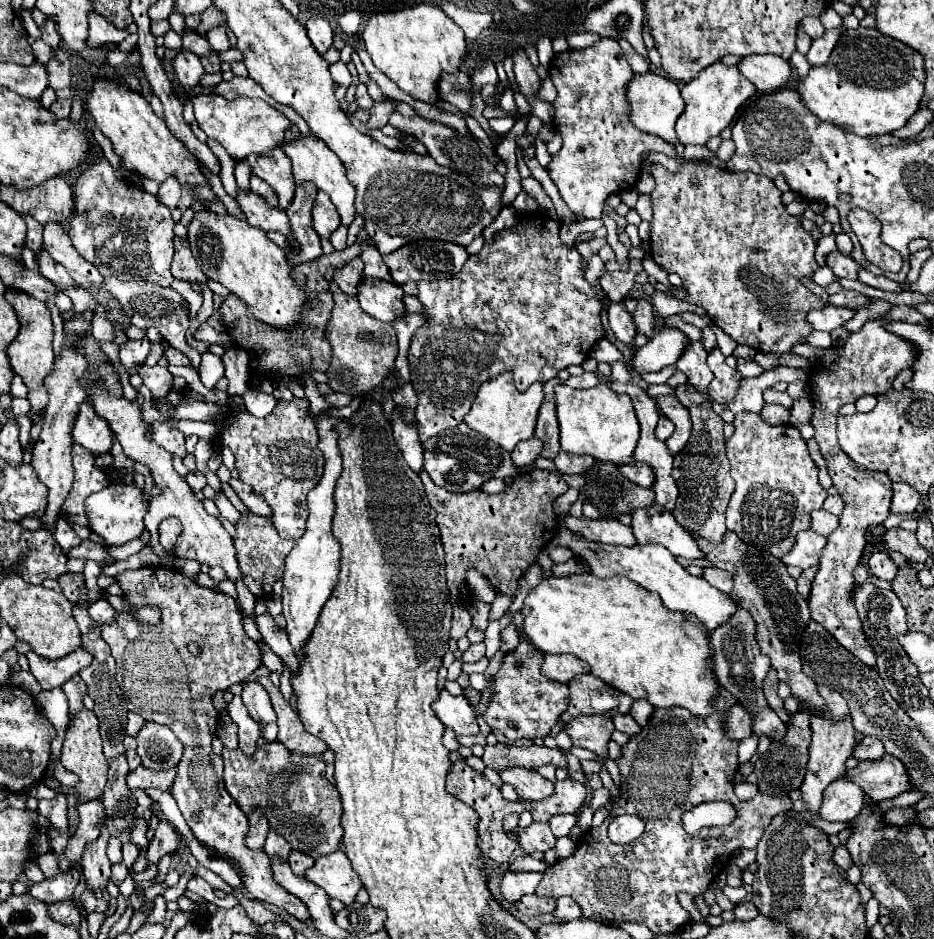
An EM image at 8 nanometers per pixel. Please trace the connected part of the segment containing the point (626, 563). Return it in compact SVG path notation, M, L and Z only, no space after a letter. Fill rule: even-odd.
M561 528L555 534L555 540L559 546L565 546L569 550L573 550L573 554L577 558L581 558L591 574L595 574L597 578L611 578L611 576L625 576L637 584L641 584L643 588L657 592L661 596L661 602L675 612L691 612L695 614L707 628L709 632L715 630L719 624L723 624L733 612L735 612L735 604L731 602L729 594L719 592L717 588L713 588L709 582L705 582L703 578L691 576L677 560L675 556L671 556L667 552L667 548L657 546L657 544L635 544L635 546L611 546L611 544L597 544L597 542L589 542L581 536L575 536L571 530Z

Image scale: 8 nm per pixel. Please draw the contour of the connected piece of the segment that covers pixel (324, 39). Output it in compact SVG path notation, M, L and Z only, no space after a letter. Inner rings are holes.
M313 16L307 20L305 28L307 28L307 34L309 34L315 50L319 54L325 54L327 48L333 44L333 30L331 30L329 20L323 16Z

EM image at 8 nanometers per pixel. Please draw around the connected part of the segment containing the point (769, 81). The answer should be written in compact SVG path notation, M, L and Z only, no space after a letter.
M751 54L739 60L737 64L739 72L755 84L761 92L775 92L777 88L783 88L791 76L791 66L787 60L773 56L773 54Z

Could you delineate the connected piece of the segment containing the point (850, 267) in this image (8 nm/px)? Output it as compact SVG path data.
M831 252L825 258L827 266L833 270L833 274L837 278L849 278L849 280L857 280L857 270L861 268L851 256L843 256L841 252Z

